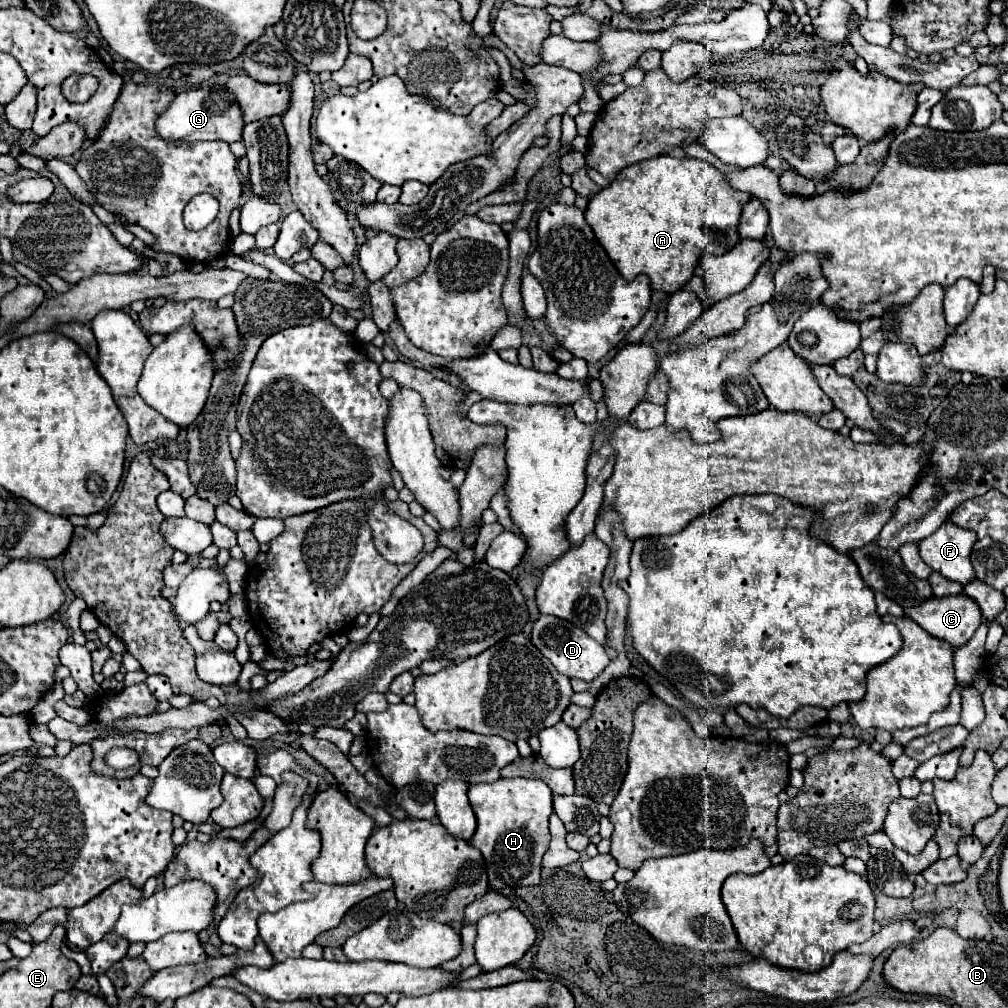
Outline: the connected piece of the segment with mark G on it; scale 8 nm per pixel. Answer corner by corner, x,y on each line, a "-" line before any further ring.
220,84
214,86
196,86
186,92
176,94
168,110
156,118
154,128
162,140
168,142
198,142
198,140
222,140
222,142
236,142
242,136
242,110
234,96
226,92

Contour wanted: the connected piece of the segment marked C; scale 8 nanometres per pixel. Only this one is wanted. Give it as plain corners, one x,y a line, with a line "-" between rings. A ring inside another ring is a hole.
964,594
946,596
946,598
930,596
928,600
924,600
924,604
906,608
904,612
906,612
908,618
912,618
916,624
920,624
928,634
932,634
932,636
936,636
940,640
946,640
954,648
960,648
962,644
966,644
974,636
976,628
982,622
982,612
980,612
978,604
972,598
964,596

